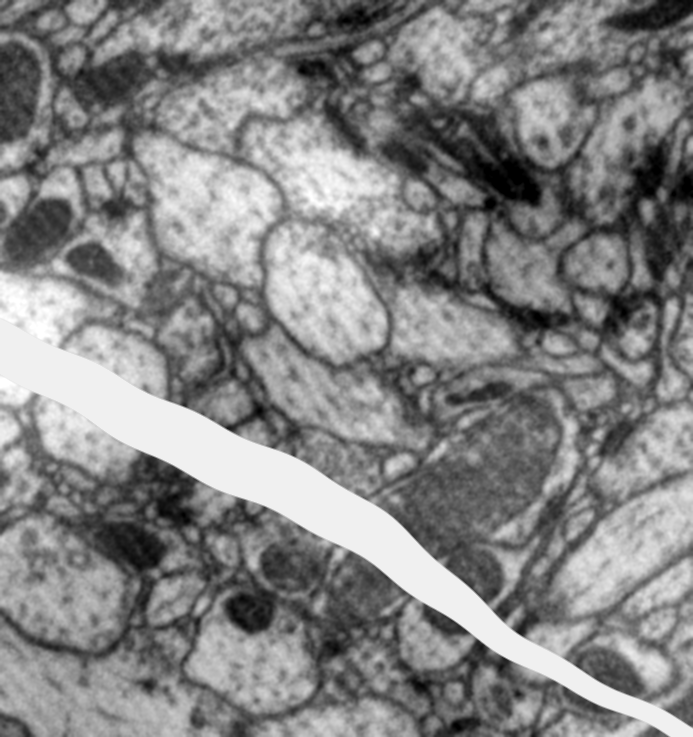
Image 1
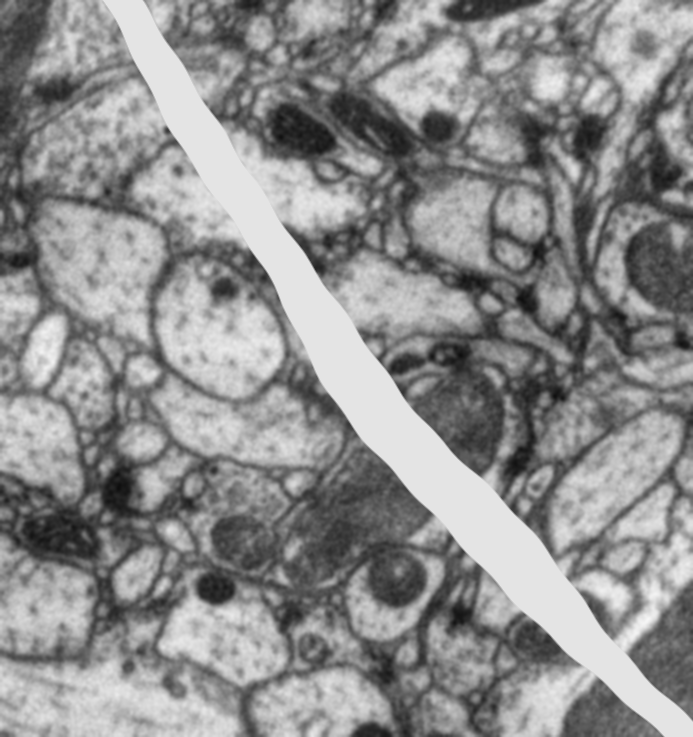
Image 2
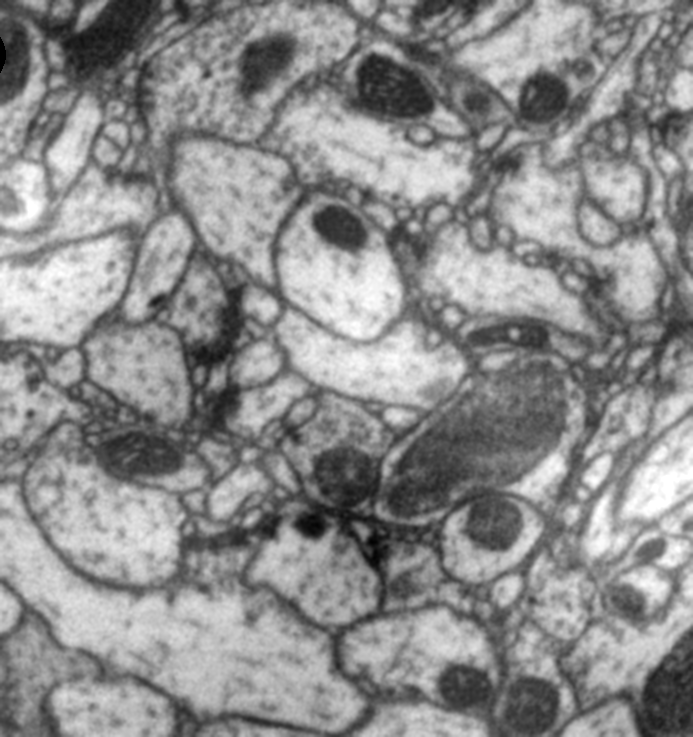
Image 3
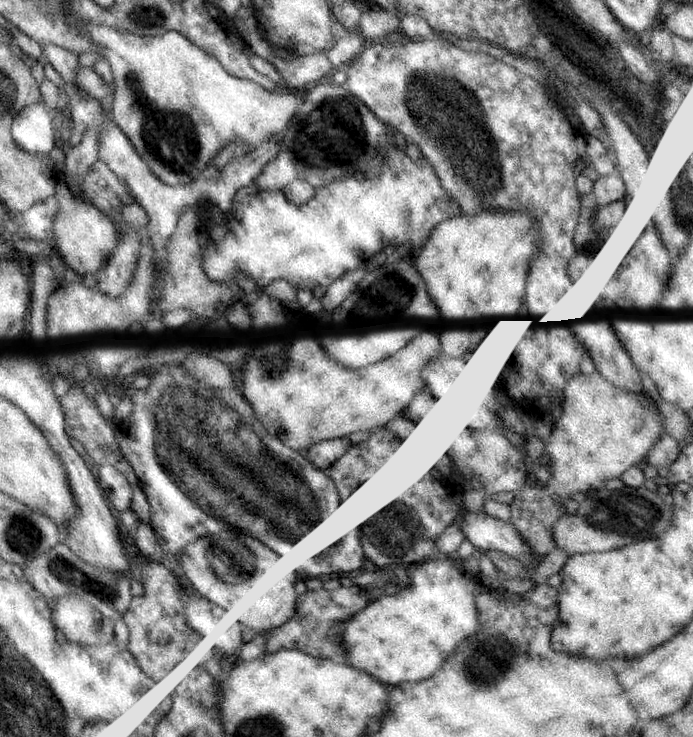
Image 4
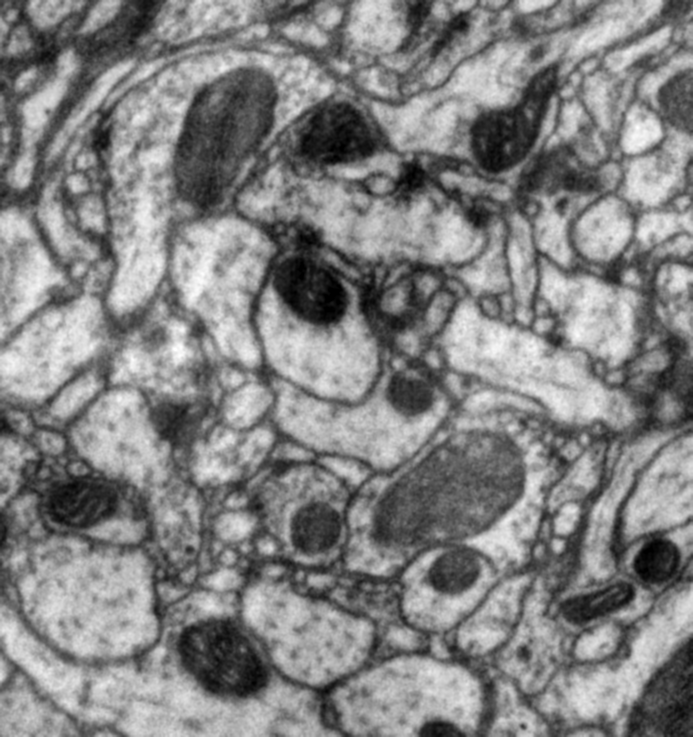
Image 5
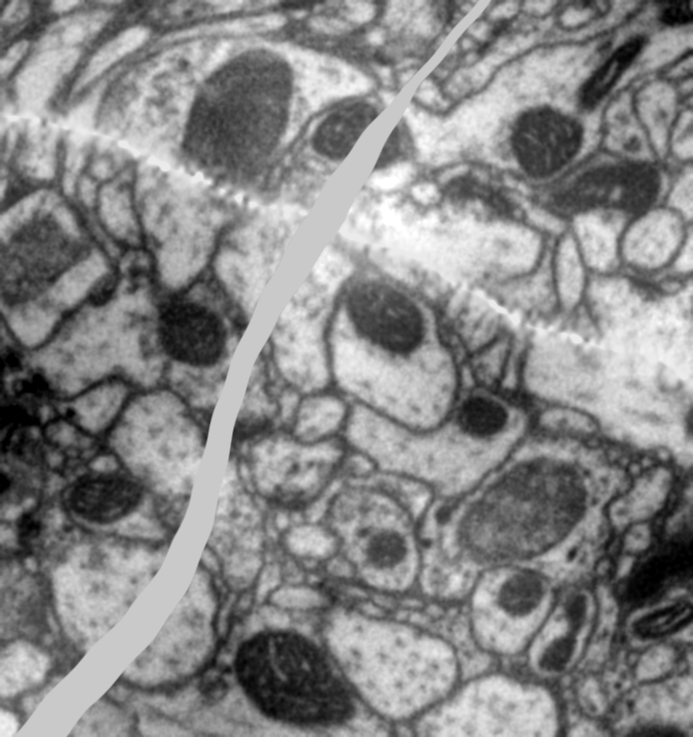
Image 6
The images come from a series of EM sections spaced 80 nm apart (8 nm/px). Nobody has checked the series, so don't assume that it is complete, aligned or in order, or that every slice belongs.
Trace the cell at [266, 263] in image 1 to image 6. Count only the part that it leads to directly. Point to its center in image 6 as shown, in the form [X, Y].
[387, 355]

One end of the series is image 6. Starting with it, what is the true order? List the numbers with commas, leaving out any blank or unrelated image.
6, 5, 4, 3, 2, 1

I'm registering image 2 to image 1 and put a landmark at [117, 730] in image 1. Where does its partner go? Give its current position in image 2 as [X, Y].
[97, 723]

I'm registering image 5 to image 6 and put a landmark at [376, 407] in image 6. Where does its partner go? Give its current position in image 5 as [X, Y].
[312, 390]

